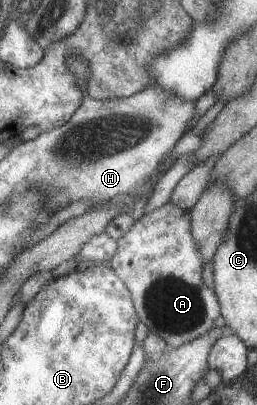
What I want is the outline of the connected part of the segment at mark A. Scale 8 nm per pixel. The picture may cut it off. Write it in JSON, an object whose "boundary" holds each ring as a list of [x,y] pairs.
{"boundary":[[[171,201],[161,209],[144,214],[131,231],[118,240],[119,251],[108,265],[128,285],[140,319],[152,334],[162,337],[169,347],[194,342],[218,325],[223,316],[218,295],[202,279],[205,262],[191,231],[191,213]]]}

